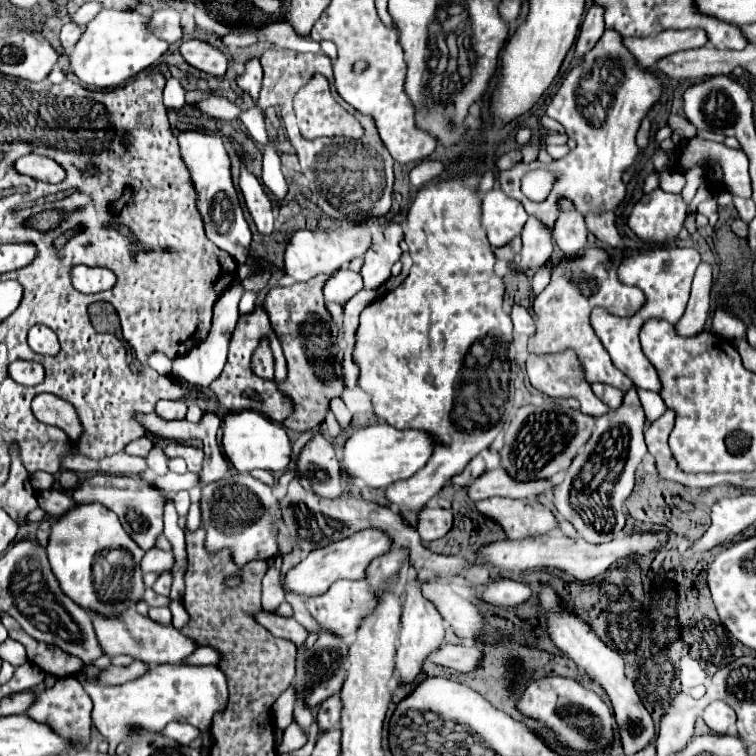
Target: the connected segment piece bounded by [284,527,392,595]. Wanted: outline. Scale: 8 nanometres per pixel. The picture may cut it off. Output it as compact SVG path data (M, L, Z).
M360 529L352 537L346 537L342 541L336 541L332 545L326 545L322 549L310 551L308 557L304 557L294 569L286 575L286 587L302 593L302 595L322 595L330 589L332 583L340 579L366 579L366 567L372 563L372 559L388 553L392 549L392 539L382 529Z

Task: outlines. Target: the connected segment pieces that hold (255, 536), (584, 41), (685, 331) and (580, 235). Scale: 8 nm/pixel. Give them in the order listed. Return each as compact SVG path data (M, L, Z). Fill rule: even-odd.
M234 471L232 477L210 483L202 489L202 527L206 529L206 547L210 551L218 551L222 547L230 547L234 563L238 567L258 559L258 557L274 557L278 553L278 545L274 541L274 531L280 527L280 515L276 517L278 499L272 489L248 473Z
M590 5L582 27L580 27L580 35L576 39L576 53L584 55L586 51L590 51L590 47L596 45L596 41L602 37L604 33L604 9L602 5Z
M704 261L696 269L688 309L682 317L684 321L676 325L682 337L696 335L704 329L704 323L708 319L708 309L710 309L710 287L712 287L712 265Z
M566 209L558 225L554 227L554 241L560 247L560 251L568 259L578 257L586 247L586 237L588 237L588 229L584 225L584 217L580 213L574 213L572 209Z

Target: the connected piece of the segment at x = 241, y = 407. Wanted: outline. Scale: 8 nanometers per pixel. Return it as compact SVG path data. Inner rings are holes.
M258 305L252 313L248 315L242 315L236 323L236 329L230 337L230 344L228 350L227 361L224 367L224 371L220 373L220 377L210 385L212 393L220 399L220 403L228 409L228 411L258 411L266 417L270 417L272 421L278 421L282 423L292 411L294 411L294 403L290 397L286 397L278 385L286 379L286 359L280 341L270 325L270 319L268 319L268 313L264 311L262 305ZM258 337L270 337L270 347L275 358L275 379L274 381L264 381L260 377L256 377L250 369L250 357L252 357L252 351L254 351L254 345L258 345Z

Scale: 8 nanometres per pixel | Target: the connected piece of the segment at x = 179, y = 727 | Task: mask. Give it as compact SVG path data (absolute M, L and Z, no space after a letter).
M170 723L170 725L166 725L166 729L162 733L166 737L174 737L180 745L190 745L196 737L200 737L200 731L186 723Z

